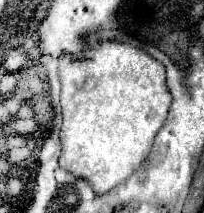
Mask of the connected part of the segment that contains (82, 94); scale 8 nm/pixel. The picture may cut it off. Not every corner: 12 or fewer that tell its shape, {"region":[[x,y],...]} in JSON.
{"region":[[132,44],[60,60],[60,166],[106,194],[148,158],[166,68]]}

